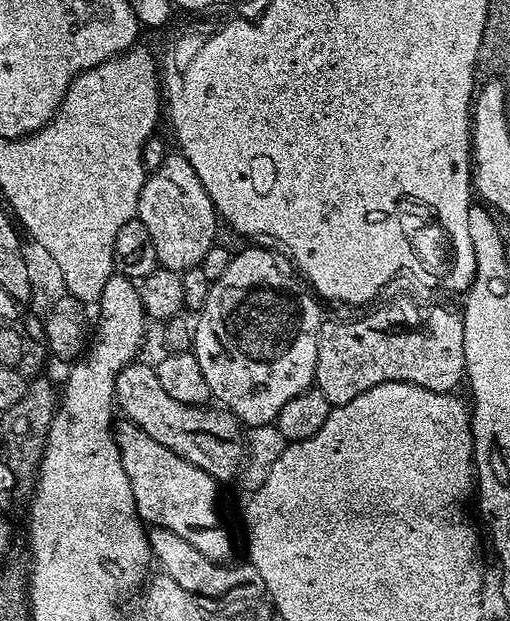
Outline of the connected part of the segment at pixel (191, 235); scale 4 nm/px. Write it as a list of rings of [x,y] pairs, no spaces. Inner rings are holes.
[[[183,154],[175,155],[166,157],[164,165],[153,176],[151,173],[145,179],[138,198],[136,216],[142,226],[150,230],[157,265],[184,273],[200,267],[206,252],[217,243],[218,213],[210,194],[206,194],[202,182],[194,174],[194,166],[190,166]]]

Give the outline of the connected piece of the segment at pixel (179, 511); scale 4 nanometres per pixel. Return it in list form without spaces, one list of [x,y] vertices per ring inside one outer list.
[[[121,419],[115,425],[116,445],[122,458],[122,470],[126,470],[126,478],[130,478],[130,490],[134,494],[134,502],[141,520],[158,528],[169,528],[178,538],[186,538],[194,550],[206,554],[206,558],[228,562],[232,556],[232,532],[224,525],[220,517],[220,488],[221,485],[206,470],[186,462],[174,450],[166,450],[162,442],[154,442],[137,424],[132,424],[128,419]]]

